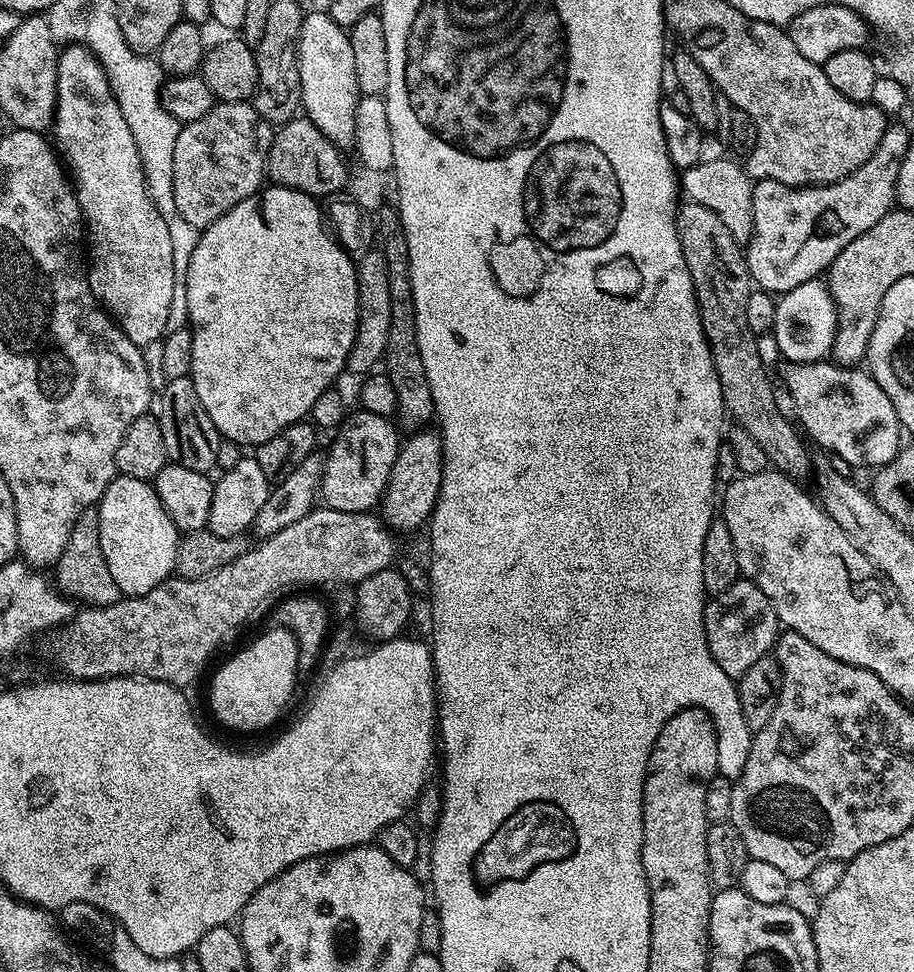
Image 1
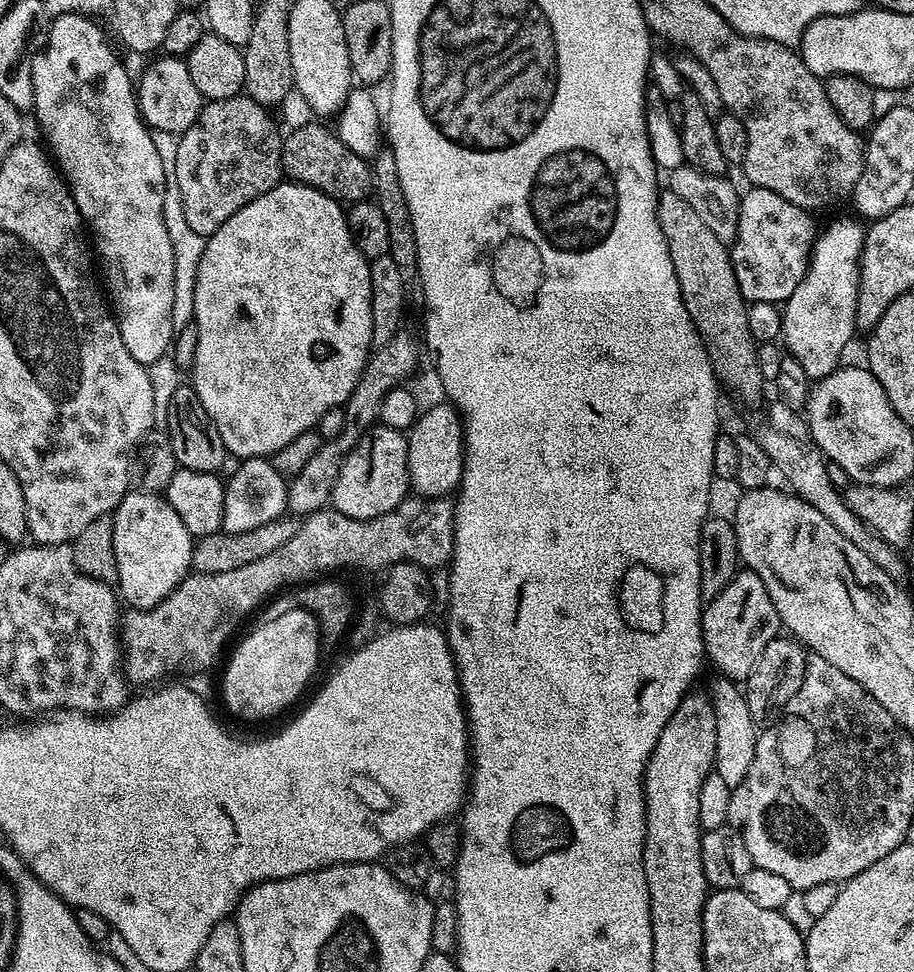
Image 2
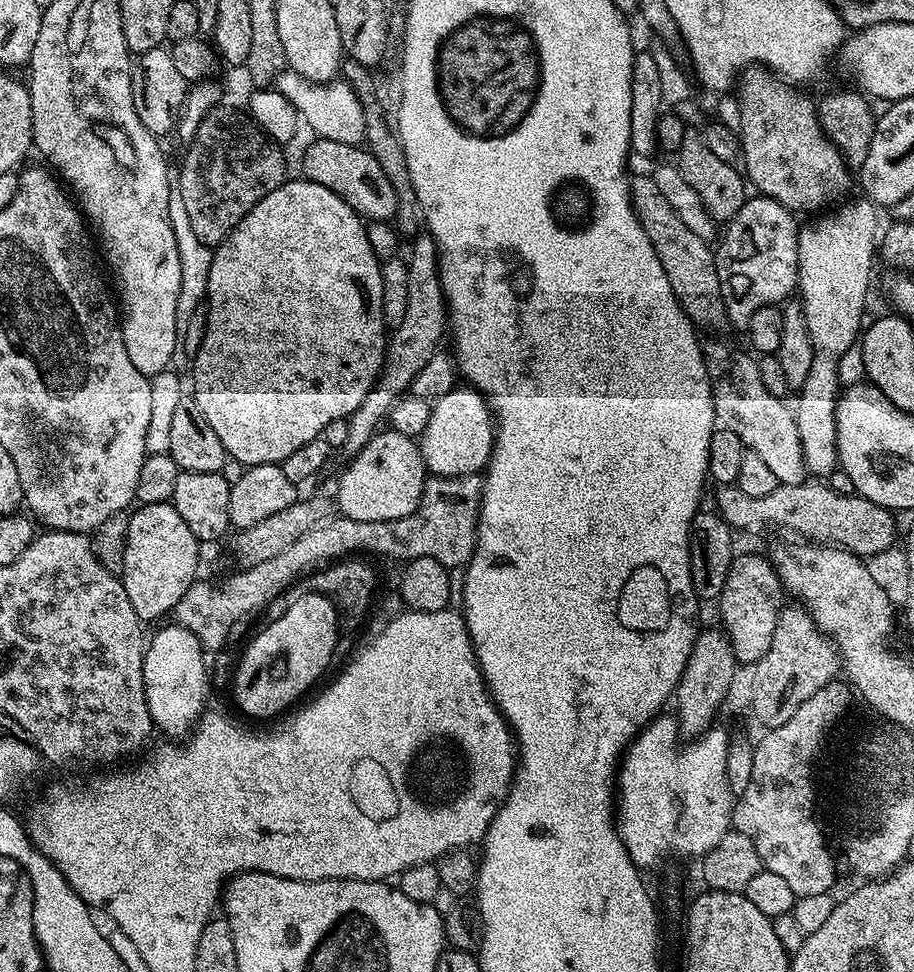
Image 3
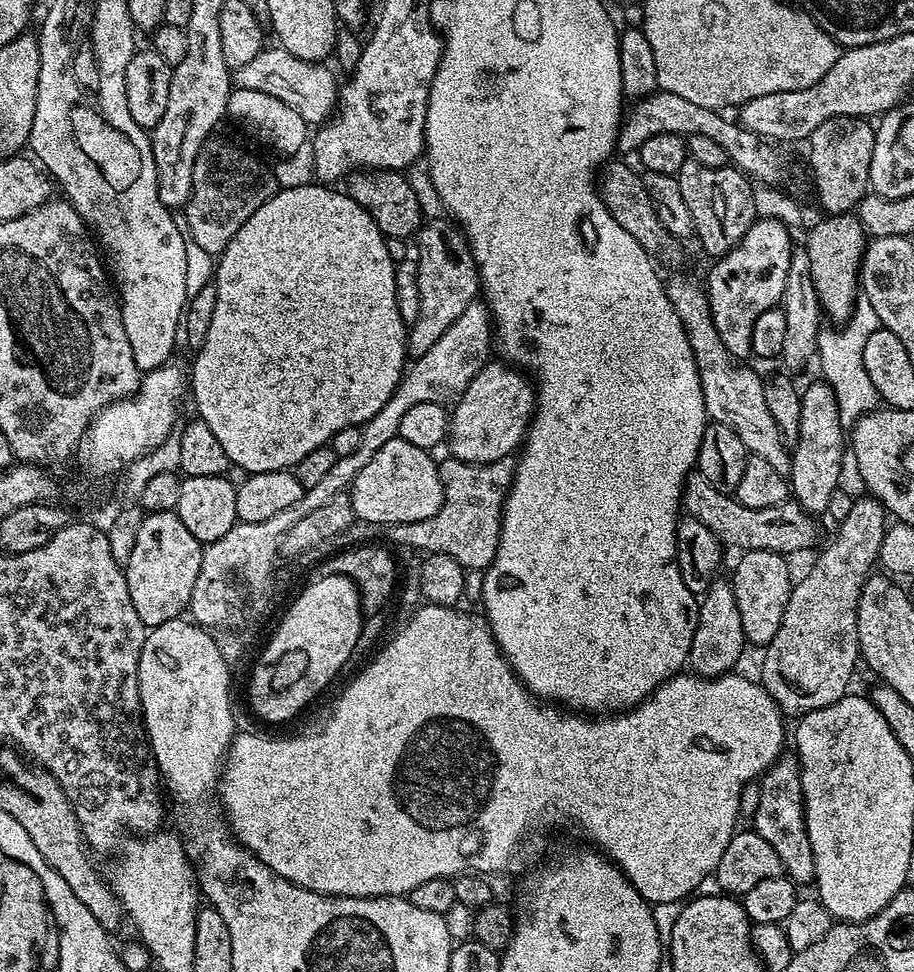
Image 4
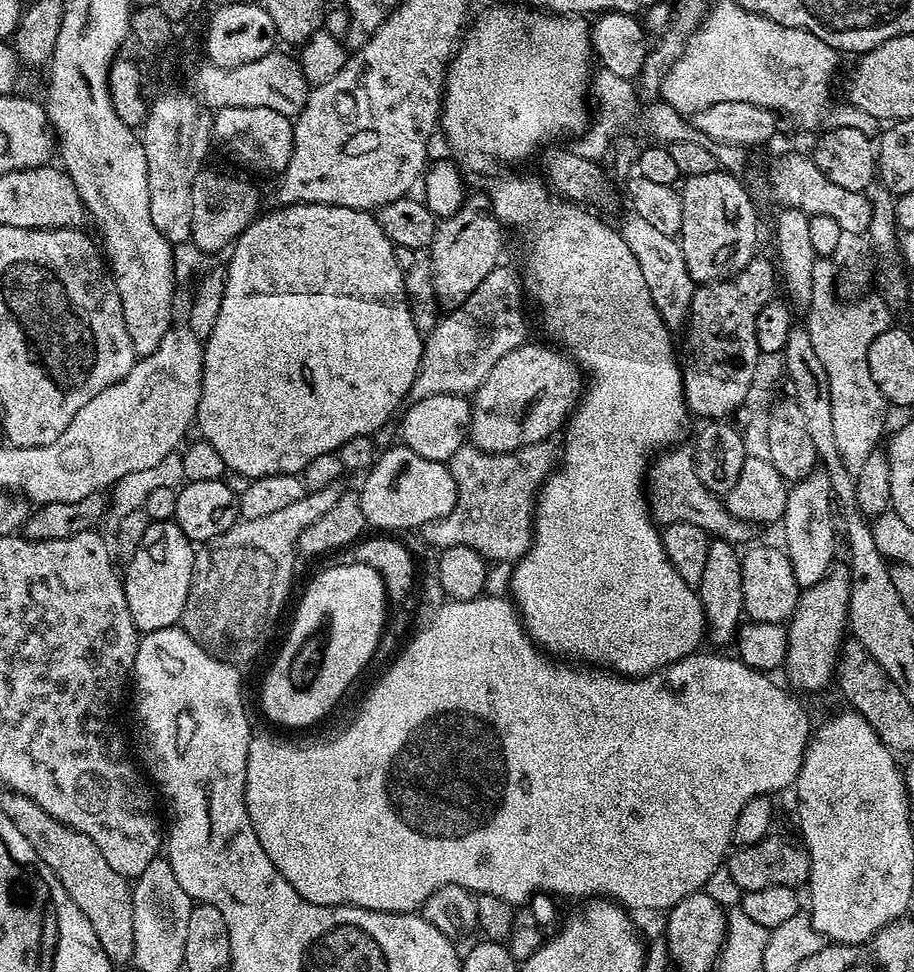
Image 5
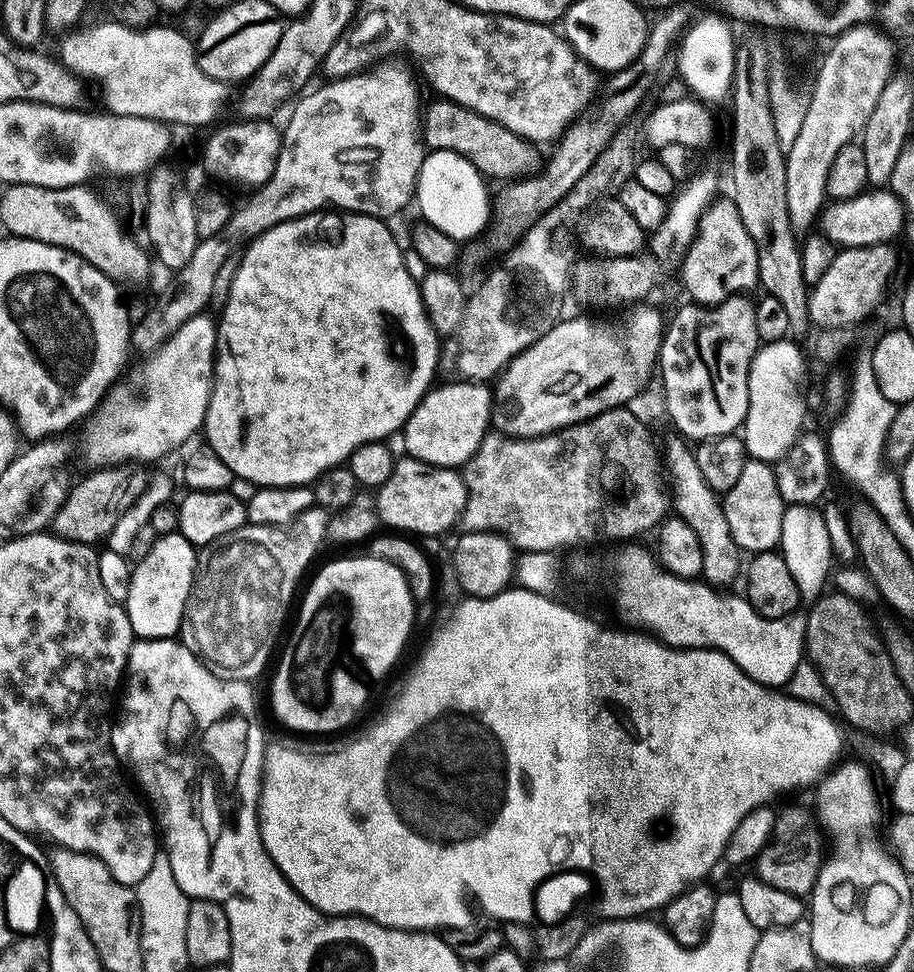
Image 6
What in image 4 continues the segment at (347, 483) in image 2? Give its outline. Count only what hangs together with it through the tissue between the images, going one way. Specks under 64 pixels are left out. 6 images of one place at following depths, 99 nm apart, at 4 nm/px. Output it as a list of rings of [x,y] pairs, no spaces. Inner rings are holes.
[[[399,438],[386,442],[386,446],[358,470],[358,478],[352,483],[350,495],[356,520],[391,526],[418,522],[438,514],[444,501],[444,487],[437,461],[432,461],[432,456],[429,449],[410,446],[410,442]]]

